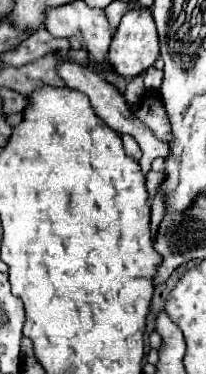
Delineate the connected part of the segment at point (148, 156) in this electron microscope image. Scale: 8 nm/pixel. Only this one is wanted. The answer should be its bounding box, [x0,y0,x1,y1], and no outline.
[58,61,170,175]

